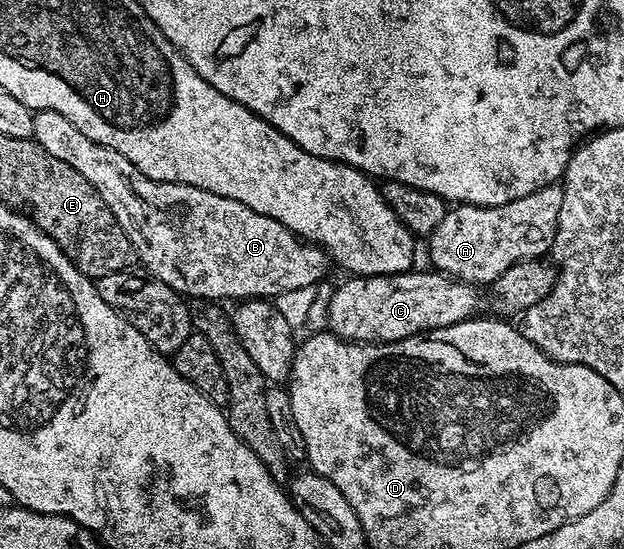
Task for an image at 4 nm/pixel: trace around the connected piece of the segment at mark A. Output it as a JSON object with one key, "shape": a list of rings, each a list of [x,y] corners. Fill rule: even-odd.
{"shape":[[[552,185],[529,193],[529,197],[517,197],[517,201],[509,201],[509,205],[474,207],[464,203],[452,206],[445,221],[441,221],[426,240],[431,254],[430,266],[463,283],[489,285],[501,277],[505,269],[550,252],[559,228],[562,200],[562,186]]]}

